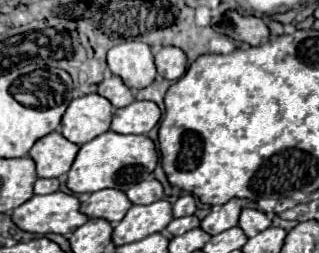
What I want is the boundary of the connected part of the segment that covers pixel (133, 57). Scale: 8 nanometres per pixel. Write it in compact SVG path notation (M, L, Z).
M124 41L112 47L108 51L108 67L130 89L144 89L156 79L154 55L140 41Z

